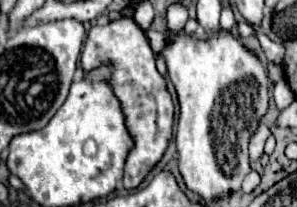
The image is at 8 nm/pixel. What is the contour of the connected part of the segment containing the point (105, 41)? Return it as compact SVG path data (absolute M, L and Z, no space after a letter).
M122 16L120 20L112 20L106 26L94 26L88 32L88 38L86 38L86 44L80 56L82 70L90 72L102 66L104 62L112 62L114 66L110 72L108 84L112 86L116 98L120 100L126 128L134 142L132 150L128 152L126 166L124 166L124 178L122 178L124 188L134 190L146 178L146 174L160 162L160 158L166 152L166 146L172 136L174 104L166 88L166 78L156 70L150 42L144 30L132 18Z

